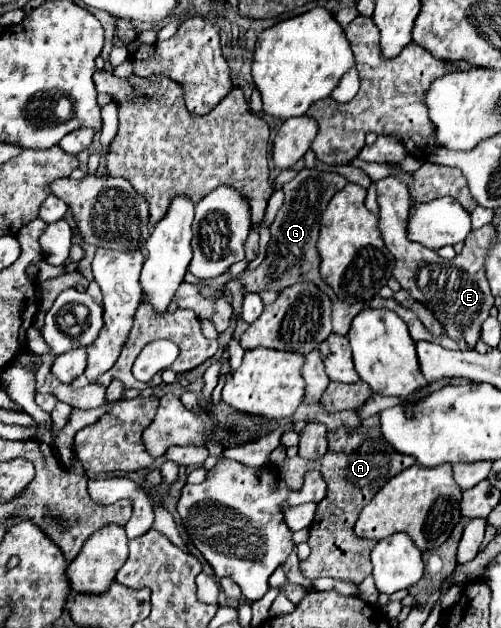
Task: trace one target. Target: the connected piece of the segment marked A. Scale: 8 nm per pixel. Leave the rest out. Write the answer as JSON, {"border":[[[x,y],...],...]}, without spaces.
{"border":[[[340,426],[336,430],[328,432],[328,454],[324,458],[316,458],[316,462],[306,462],[300,456],[286,458],[280,466],[280,478],[286,482],[290,490],[300,490],[304,484],[304,474],[308,470],[318,470],[322,472],[326,484],[328,484],[328,494],[326,498],[318,504],[316,508],[316,518],[310,526],[310,538],[308,546],[312,548],[308,560],[300,562],[300,572],[316,580],[320,576],[328,576],[334,580],[348,580],[352,584],[360,584],[370,572],[372,572],[372,562],[370,562],[370,552],[376,544],[376,540],[362,540],[356,538],[354,534],[354,524],[358,520],[360,510],[366,506],[368,500],[396,474],[402,470],[410,468],[416,460],[412,456],[404,456],[396,452],[382,436],[380,426],[366,428],[346,428]]]}

